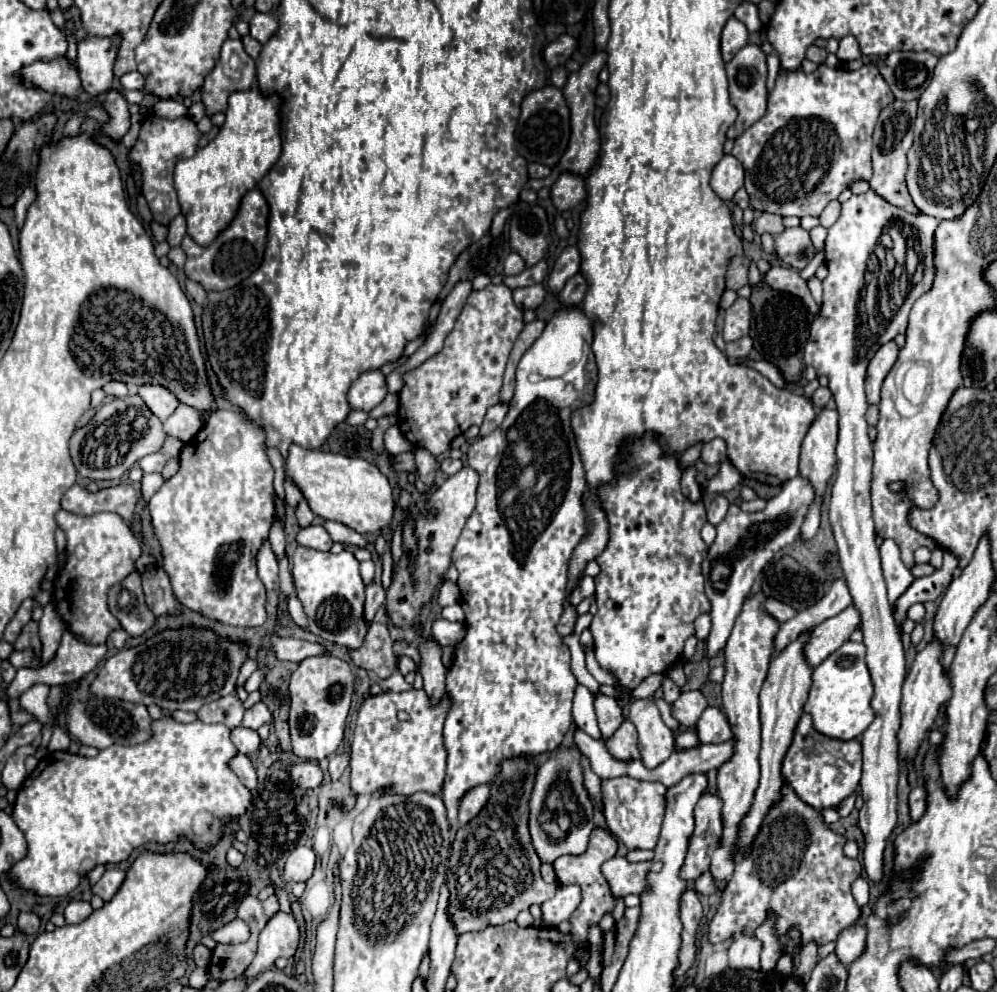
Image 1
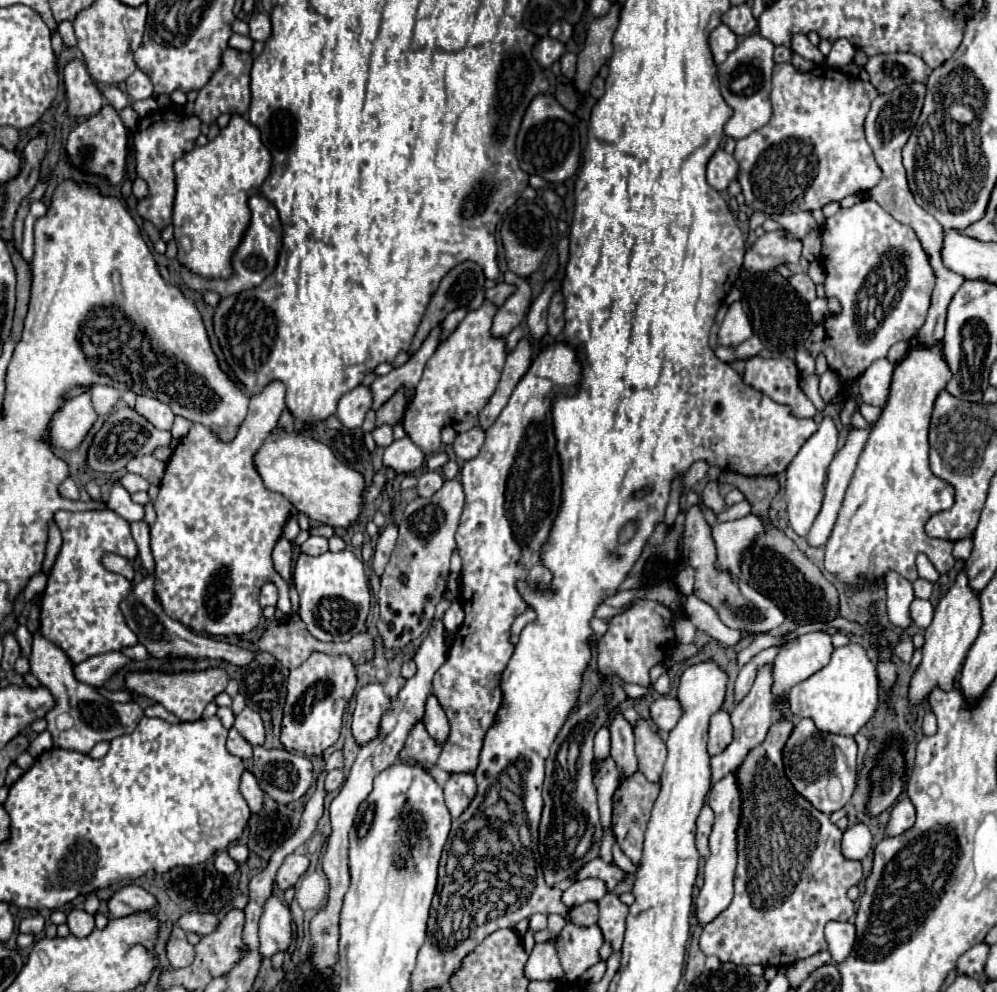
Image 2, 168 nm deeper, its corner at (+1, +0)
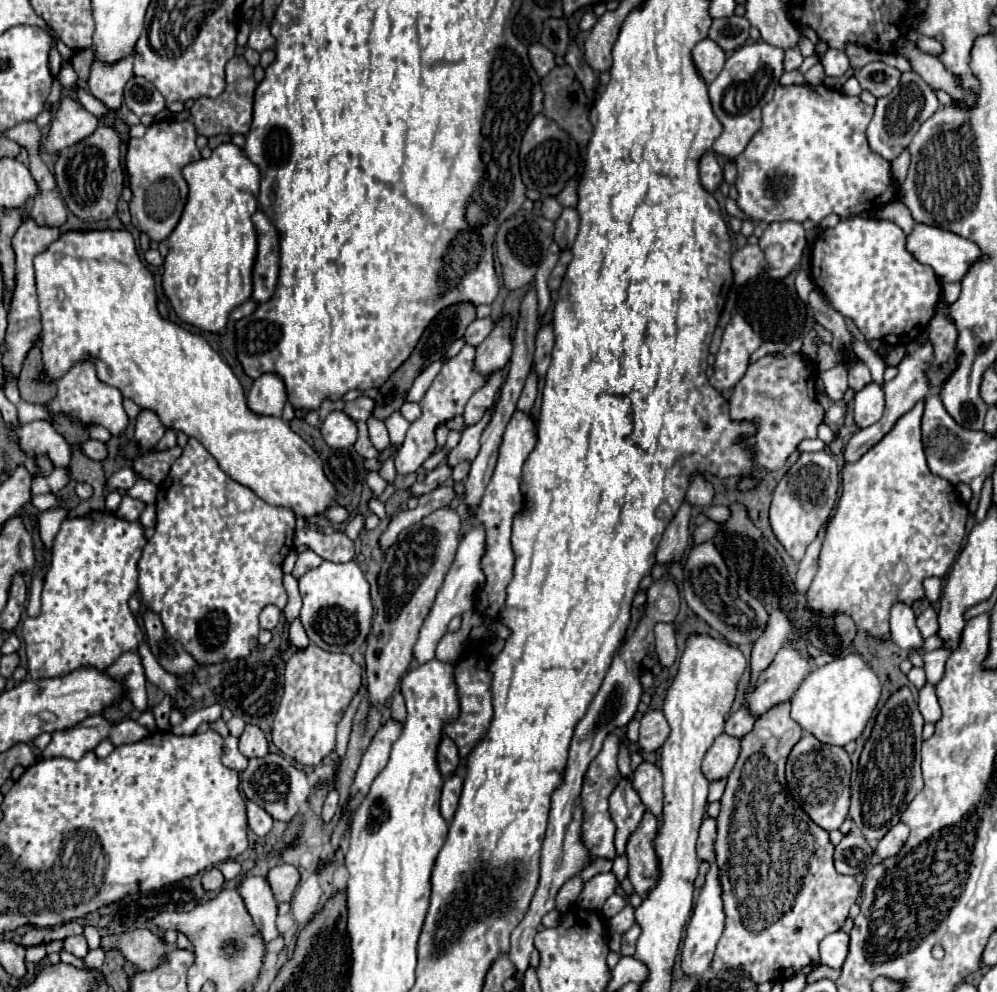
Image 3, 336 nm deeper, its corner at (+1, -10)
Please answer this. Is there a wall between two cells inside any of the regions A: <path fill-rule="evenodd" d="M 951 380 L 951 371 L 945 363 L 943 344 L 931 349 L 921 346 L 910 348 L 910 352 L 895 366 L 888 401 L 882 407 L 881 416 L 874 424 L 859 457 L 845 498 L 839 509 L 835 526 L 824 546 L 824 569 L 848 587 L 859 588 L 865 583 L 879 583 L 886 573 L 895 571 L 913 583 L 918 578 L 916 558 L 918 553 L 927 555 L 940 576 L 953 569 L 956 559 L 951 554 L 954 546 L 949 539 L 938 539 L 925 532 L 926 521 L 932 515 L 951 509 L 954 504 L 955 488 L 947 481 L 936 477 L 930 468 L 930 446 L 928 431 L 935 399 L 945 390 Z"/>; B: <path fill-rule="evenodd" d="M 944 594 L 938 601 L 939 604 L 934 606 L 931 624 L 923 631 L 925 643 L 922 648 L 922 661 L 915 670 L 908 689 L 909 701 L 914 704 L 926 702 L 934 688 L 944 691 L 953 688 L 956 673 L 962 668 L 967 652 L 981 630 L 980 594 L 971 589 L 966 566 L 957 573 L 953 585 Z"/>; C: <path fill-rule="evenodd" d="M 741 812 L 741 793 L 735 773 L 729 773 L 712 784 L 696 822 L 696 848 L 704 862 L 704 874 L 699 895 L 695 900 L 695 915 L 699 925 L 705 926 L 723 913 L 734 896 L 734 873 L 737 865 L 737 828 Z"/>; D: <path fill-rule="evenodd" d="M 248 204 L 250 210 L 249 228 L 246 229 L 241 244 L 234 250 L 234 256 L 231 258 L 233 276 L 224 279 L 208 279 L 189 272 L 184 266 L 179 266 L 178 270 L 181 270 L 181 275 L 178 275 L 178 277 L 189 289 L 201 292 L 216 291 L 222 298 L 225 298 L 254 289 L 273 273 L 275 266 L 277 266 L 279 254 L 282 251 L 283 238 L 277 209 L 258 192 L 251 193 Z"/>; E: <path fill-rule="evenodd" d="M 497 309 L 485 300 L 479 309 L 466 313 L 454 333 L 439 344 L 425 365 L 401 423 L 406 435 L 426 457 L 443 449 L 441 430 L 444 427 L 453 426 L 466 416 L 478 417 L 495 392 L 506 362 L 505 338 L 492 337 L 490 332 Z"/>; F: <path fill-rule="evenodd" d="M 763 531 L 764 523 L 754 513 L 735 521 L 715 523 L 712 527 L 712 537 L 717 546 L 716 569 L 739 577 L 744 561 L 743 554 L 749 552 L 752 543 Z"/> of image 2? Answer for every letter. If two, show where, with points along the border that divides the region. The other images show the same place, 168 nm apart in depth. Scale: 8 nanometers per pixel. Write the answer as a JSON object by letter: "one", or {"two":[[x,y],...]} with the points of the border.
{"A":"one","B":"one","C":{"two":[[706,803],[713,813],[713,821],[707,840],[709,854],[705,859]]},"D":"one","E":"one","F":"one"}

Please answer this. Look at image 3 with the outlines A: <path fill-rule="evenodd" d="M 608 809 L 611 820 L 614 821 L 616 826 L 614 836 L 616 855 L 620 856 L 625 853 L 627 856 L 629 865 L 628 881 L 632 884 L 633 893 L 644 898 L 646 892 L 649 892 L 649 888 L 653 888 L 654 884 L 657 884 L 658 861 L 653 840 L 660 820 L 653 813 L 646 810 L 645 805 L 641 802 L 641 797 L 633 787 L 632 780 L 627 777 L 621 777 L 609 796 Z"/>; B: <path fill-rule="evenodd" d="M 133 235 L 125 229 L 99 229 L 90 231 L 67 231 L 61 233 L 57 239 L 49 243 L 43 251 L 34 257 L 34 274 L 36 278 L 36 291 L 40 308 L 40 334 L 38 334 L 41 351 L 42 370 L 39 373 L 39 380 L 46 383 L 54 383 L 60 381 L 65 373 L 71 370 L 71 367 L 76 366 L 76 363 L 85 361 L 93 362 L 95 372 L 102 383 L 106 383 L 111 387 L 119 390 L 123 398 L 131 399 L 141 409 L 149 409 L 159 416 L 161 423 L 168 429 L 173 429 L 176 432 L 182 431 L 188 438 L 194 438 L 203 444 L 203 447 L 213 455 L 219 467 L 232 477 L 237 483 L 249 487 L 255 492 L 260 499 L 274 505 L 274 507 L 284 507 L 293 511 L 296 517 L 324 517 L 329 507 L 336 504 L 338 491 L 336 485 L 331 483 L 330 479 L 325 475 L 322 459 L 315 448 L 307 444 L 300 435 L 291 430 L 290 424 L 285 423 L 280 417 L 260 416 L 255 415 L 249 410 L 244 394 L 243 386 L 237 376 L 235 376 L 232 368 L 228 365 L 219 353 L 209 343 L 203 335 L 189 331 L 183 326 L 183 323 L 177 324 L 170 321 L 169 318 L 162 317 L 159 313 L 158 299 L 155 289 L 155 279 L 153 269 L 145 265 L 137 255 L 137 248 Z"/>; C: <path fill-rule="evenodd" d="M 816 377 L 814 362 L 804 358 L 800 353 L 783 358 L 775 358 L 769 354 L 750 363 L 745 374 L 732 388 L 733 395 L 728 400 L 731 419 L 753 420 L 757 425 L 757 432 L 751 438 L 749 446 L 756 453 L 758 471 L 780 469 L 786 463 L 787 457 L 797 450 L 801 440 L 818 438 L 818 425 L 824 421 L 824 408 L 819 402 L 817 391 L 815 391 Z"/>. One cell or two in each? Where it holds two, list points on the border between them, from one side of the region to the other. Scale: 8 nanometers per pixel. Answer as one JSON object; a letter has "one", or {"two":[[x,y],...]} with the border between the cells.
{"A":{"two":[[645,809],[638,825],[626,840],[625,852]]},"B":"one","C":"one"}

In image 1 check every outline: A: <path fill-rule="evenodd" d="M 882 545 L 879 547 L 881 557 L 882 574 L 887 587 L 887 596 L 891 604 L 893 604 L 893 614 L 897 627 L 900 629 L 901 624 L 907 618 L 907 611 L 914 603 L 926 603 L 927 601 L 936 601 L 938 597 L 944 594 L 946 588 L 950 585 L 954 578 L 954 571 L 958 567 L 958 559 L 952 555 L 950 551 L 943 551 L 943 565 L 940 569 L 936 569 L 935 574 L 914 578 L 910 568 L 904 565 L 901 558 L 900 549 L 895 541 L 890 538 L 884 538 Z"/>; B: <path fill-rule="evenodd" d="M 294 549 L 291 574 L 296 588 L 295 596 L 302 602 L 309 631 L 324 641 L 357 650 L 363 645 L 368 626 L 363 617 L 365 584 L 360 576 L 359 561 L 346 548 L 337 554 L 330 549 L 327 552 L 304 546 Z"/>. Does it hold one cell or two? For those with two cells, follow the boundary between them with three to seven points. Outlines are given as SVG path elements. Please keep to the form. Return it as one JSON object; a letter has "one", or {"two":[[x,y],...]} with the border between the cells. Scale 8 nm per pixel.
{"A":{"two":[[914,578],[909,587],[893,604]]},"B":"one"}

